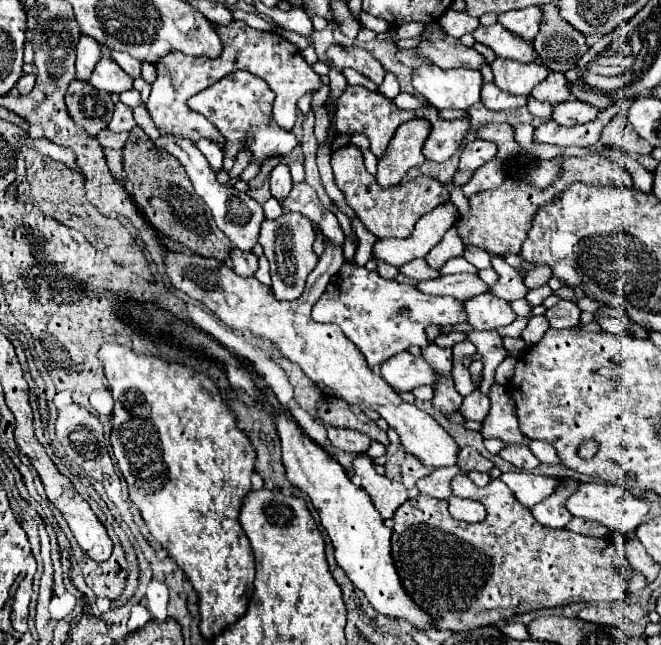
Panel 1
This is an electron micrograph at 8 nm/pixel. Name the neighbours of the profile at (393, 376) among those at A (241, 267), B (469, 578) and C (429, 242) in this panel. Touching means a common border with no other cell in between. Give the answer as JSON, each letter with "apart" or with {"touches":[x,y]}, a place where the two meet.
{"A":"apart","B":"apart","C":"apart"}

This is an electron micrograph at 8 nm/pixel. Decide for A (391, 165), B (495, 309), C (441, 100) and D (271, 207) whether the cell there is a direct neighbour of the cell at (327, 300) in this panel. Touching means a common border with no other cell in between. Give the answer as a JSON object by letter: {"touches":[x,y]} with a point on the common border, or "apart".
{"A":"apart","B":{"touches":[465,311]},"C":"apart","D":"apart"}

